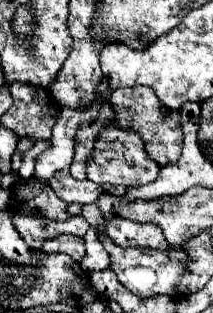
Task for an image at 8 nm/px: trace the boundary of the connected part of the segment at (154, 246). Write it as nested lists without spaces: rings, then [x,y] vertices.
[[[114,216],[106,222],[104,232],[120,248],[140,248],[140,250],[146,250],[146,248],[148,250],[170,250],[172,248],[164,238],[162,228],[152,222],[136,224],[120,216]]]

